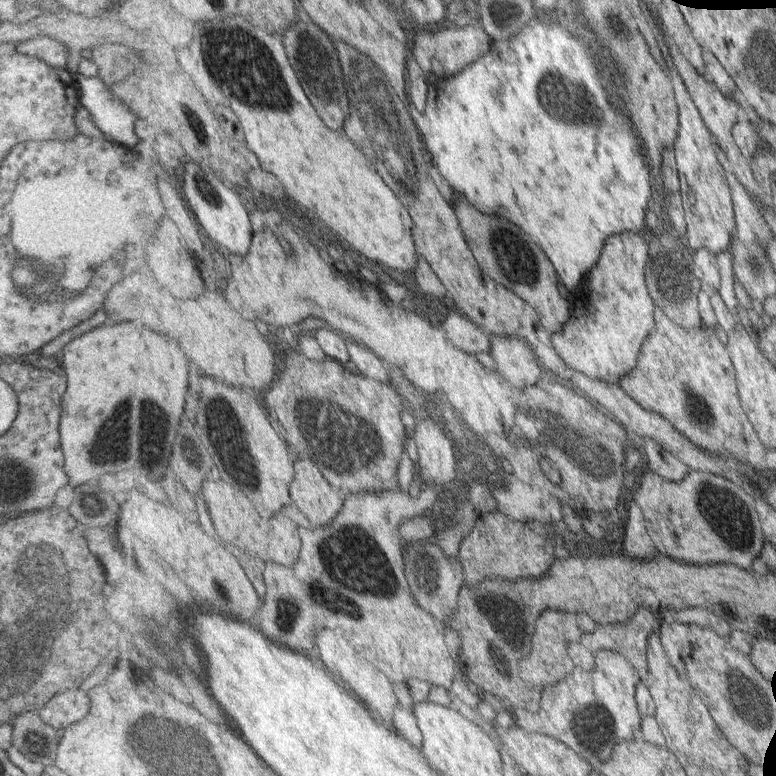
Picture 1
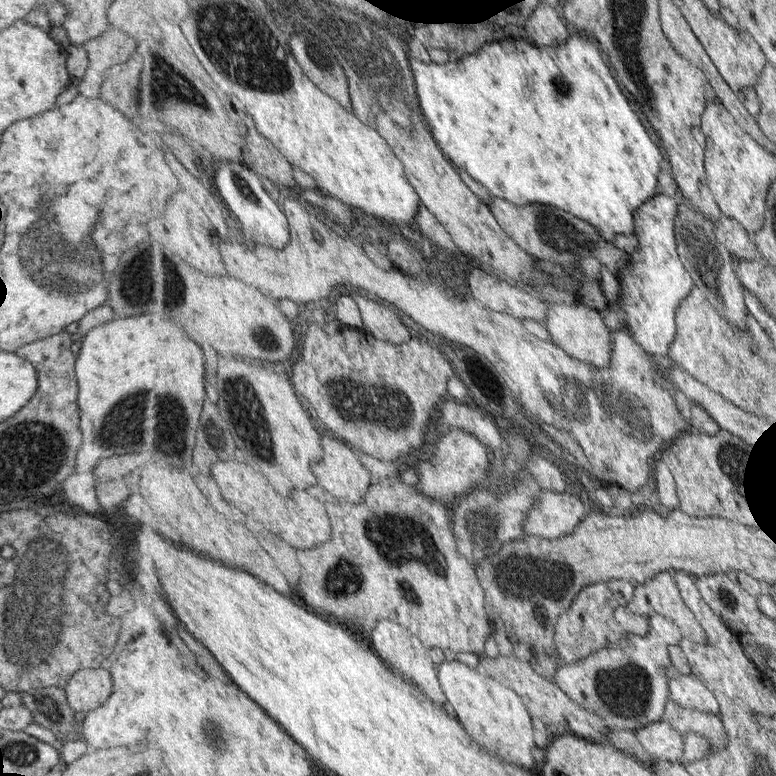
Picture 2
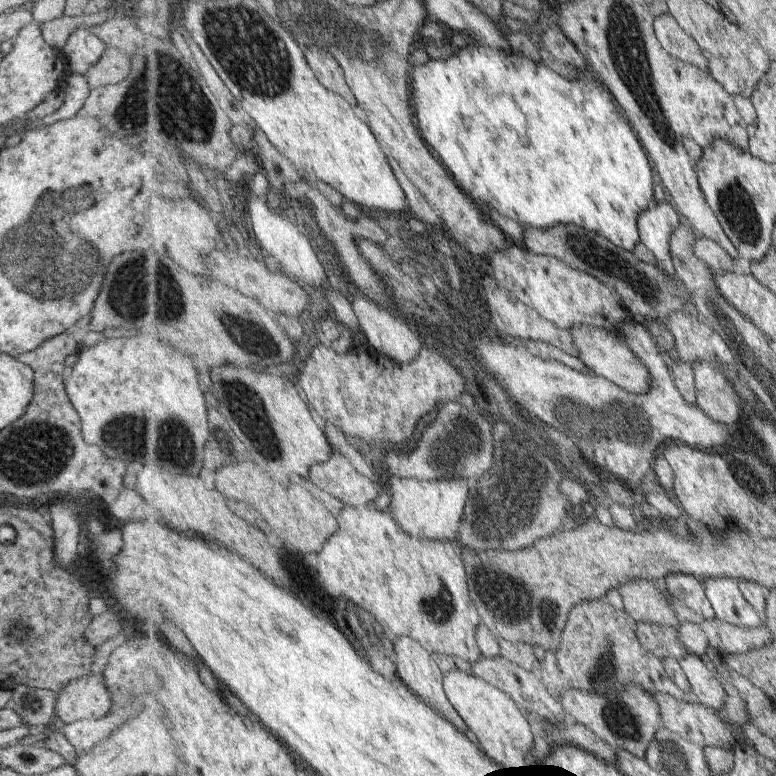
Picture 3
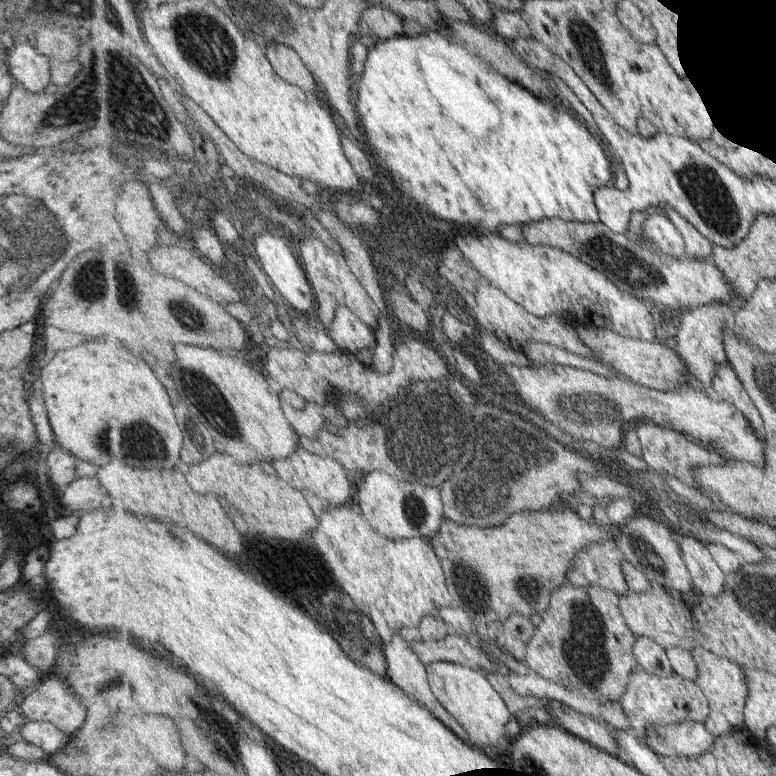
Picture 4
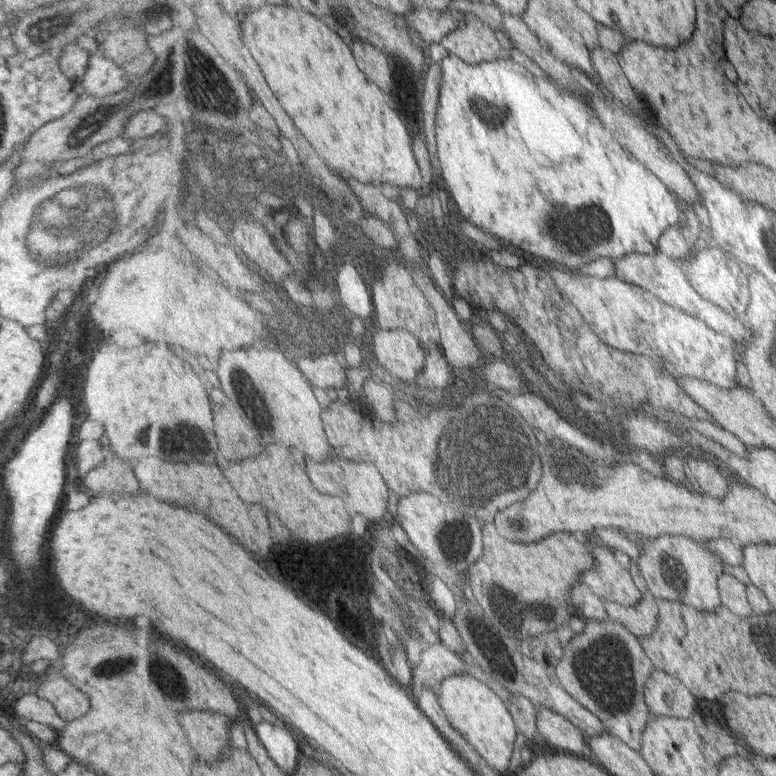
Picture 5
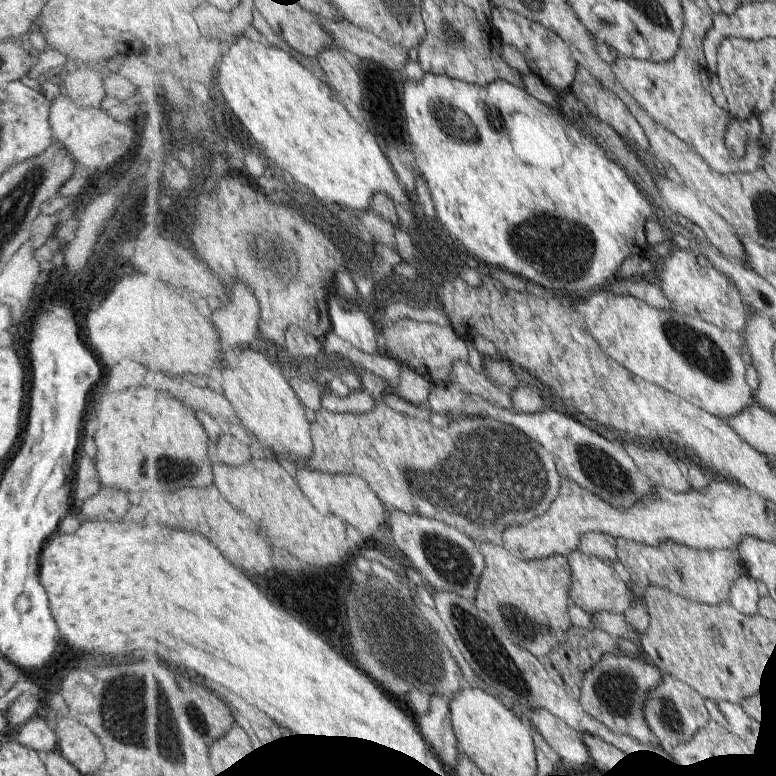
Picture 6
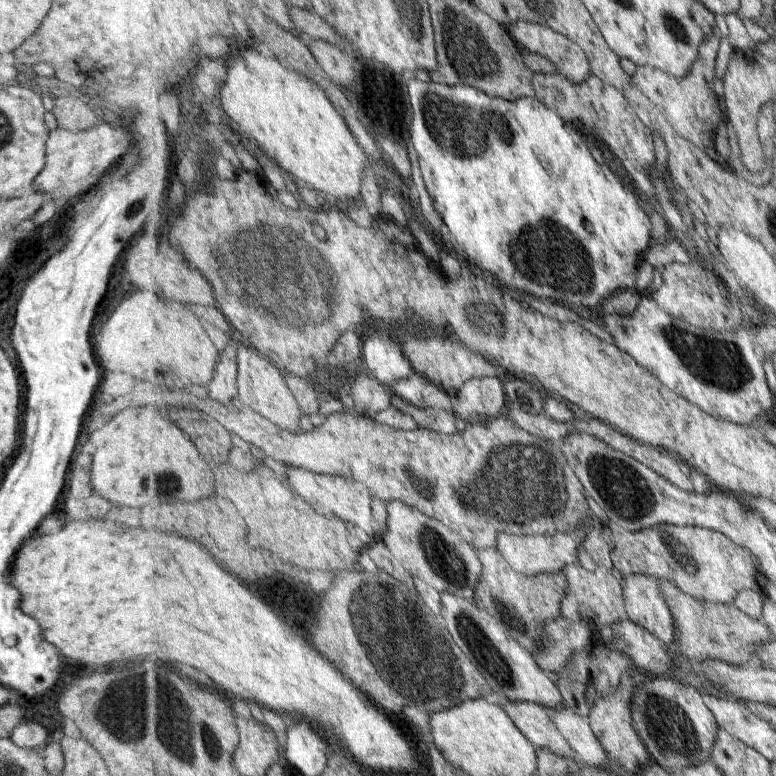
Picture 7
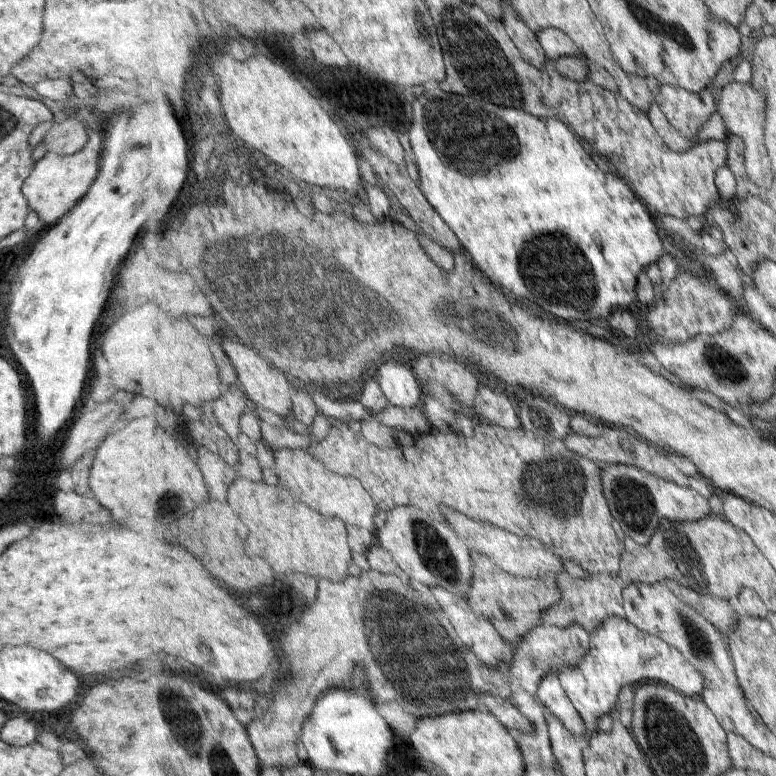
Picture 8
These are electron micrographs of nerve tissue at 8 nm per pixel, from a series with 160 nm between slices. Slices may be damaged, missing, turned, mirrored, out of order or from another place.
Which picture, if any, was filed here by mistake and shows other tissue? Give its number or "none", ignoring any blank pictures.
none

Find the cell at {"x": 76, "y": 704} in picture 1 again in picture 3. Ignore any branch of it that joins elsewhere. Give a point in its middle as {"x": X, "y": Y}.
{"x": 84, "y": 699}

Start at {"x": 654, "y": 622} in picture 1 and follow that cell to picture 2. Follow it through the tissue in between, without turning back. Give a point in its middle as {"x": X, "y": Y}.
{"x": 660, "y": 597}

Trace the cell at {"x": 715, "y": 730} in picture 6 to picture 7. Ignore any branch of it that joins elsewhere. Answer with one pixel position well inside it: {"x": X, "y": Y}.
{"x": 744, "y": 766}

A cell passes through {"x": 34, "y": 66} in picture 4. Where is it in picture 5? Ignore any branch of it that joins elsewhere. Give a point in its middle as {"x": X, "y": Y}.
{"x": 101, "y": 78}

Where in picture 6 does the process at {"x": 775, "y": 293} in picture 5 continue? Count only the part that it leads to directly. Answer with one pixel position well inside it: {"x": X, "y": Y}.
{"x": 762, "y": 335}

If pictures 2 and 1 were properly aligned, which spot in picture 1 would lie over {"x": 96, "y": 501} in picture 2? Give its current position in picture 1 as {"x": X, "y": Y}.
{"x": 79, "y": 524}

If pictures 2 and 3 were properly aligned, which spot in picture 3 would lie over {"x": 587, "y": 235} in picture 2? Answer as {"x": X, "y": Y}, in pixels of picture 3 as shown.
{"x": 581, "y": 239}

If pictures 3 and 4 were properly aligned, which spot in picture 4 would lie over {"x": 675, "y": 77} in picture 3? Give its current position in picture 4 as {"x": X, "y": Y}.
{"x": 625, "y": 48}

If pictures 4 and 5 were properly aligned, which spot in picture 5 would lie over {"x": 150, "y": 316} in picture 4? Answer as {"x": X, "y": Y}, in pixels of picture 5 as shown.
{"x": 202, "y": 308}

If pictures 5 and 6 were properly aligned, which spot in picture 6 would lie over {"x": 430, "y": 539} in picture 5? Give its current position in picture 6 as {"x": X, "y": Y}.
{"x": 427, "y": 550}

